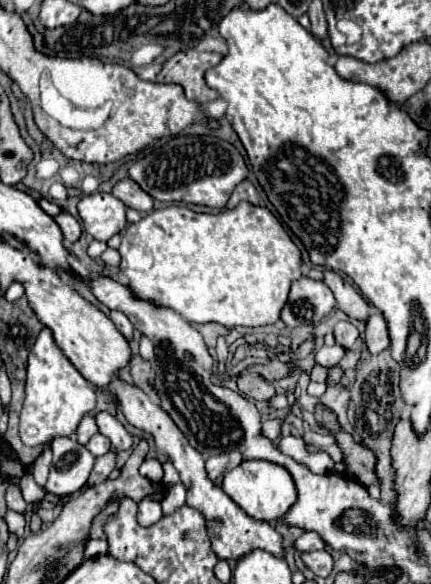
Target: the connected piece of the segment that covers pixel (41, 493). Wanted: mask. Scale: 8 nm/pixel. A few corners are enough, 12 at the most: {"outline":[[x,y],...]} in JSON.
{"outline":[[31,474],[17,482],[25,502],[57,502],[61,496],[45,492]]}

